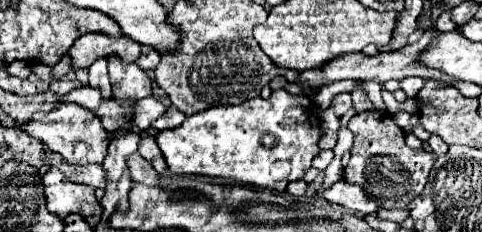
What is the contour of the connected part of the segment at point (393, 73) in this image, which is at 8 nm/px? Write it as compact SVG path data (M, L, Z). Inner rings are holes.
M431 27L429 31L423 33L423 37L417 43L405 45L403 49L391 51L391 53L385 53L383 51L377 57L367 57L363 53L353 53L353 55L337 57L335 61L329 61L329 65L323 65L319 69L309 69L309 71L299 73L299 79L301 79L301 83L311 85L313 89L319 89L321 85L327 85L327 83L335 83L339 79L375 81L375 83L381 83L383 85L389 79L403 79L403 77L409 77L409 75L417 75L417 77L423 77L423 79L439 79L443 83L455 83L455 77L445 77L445 73L437 73L437 69L429 69L429 67L417 65L417 53L421 53L421 49L425 49L425 45L429 45L429 37L433 37L433 33L439 33L439 31L435 27Z

